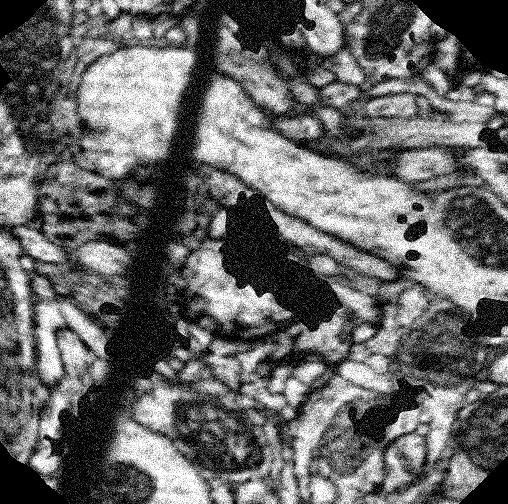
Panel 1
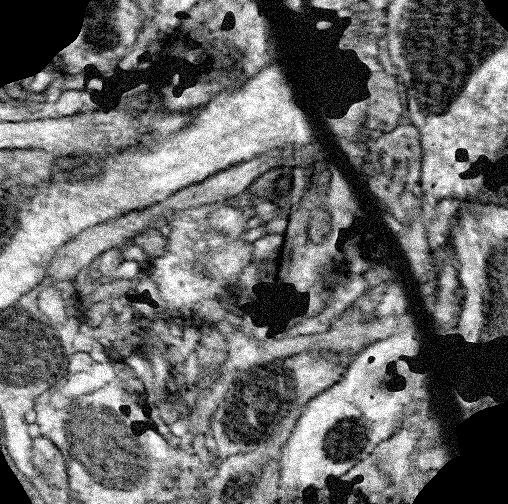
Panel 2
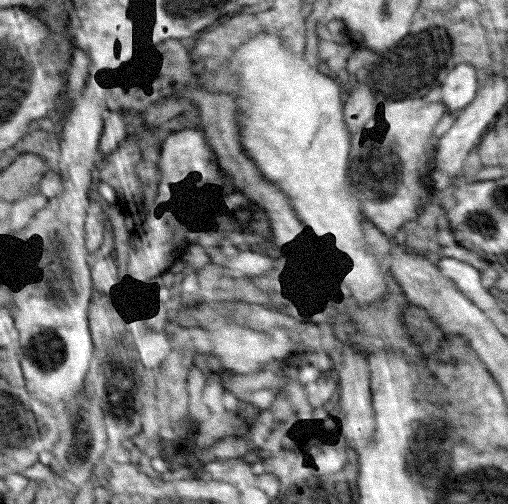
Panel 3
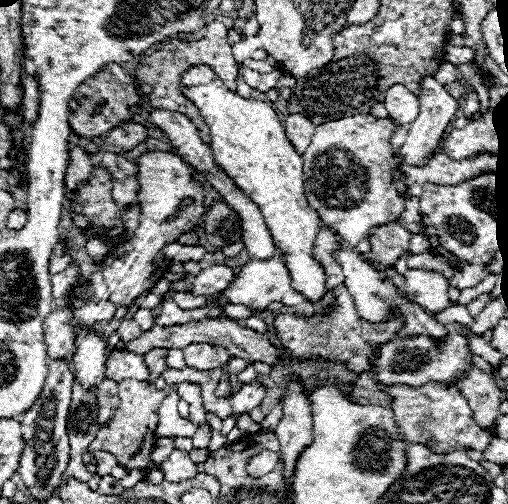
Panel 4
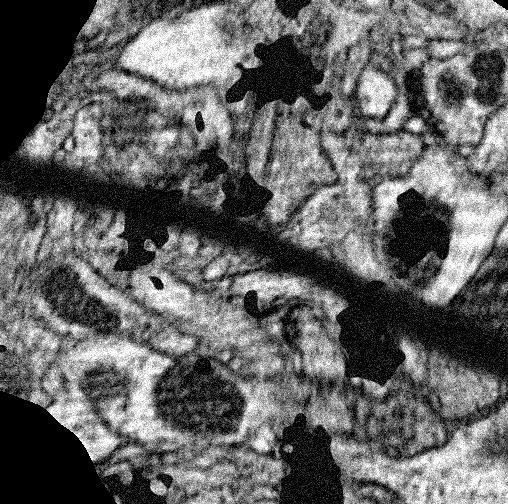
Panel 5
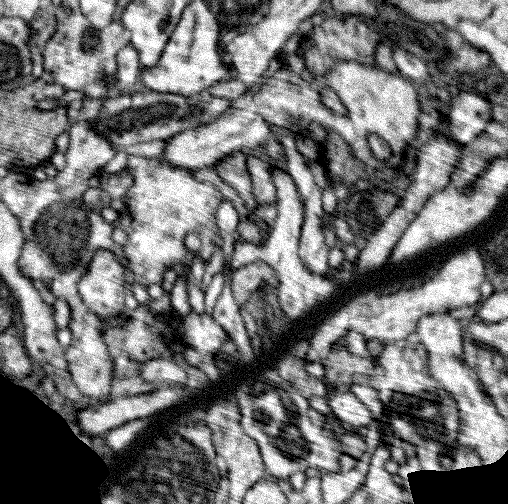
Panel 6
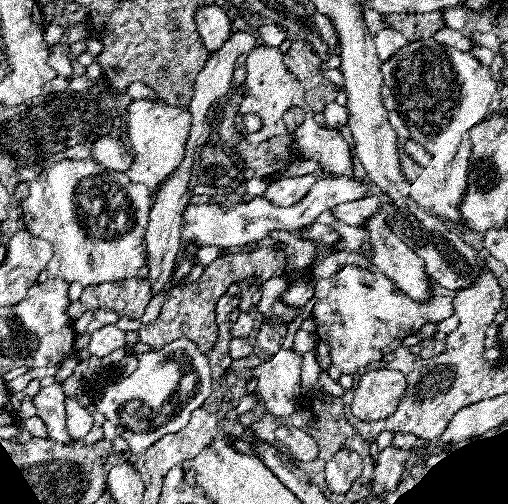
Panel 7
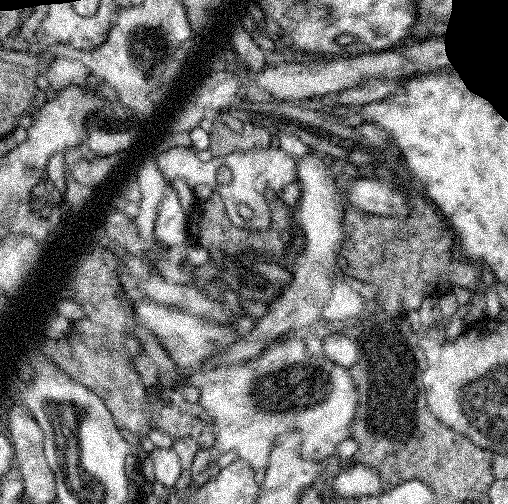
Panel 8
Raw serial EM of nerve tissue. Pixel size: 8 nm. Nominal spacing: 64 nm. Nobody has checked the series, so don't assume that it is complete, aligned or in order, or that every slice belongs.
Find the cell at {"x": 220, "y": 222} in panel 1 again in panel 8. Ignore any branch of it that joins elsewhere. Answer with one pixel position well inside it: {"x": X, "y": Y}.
{"x": 170, "y": 225}

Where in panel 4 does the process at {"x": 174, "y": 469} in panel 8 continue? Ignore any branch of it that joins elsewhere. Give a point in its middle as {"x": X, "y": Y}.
{"x": 431, "y": 290}

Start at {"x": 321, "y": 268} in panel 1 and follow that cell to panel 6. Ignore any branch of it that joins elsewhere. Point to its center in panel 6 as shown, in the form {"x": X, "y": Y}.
{"x": 202, "y": 335}

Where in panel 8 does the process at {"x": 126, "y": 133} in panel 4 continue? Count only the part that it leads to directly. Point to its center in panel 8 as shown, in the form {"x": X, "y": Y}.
{"x": 289, "y": 142}

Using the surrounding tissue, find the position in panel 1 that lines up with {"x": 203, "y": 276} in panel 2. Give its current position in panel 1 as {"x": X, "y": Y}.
{"x": 223, "y": 285}

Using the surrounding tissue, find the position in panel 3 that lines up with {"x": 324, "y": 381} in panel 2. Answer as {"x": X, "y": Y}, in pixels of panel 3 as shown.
{"x": 95, "y": 324}

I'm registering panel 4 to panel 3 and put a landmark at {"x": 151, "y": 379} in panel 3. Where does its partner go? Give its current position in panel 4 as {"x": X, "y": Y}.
{"x": 116, "y": 394}

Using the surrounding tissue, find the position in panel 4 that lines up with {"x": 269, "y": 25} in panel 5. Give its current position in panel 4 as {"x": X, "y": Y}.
{"x": 405, "y": 412}

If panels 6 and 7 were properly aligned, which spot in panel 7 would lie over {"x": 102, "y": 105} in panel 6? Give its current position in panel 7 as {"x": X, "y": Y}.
{"x": 496, "y": 272}

